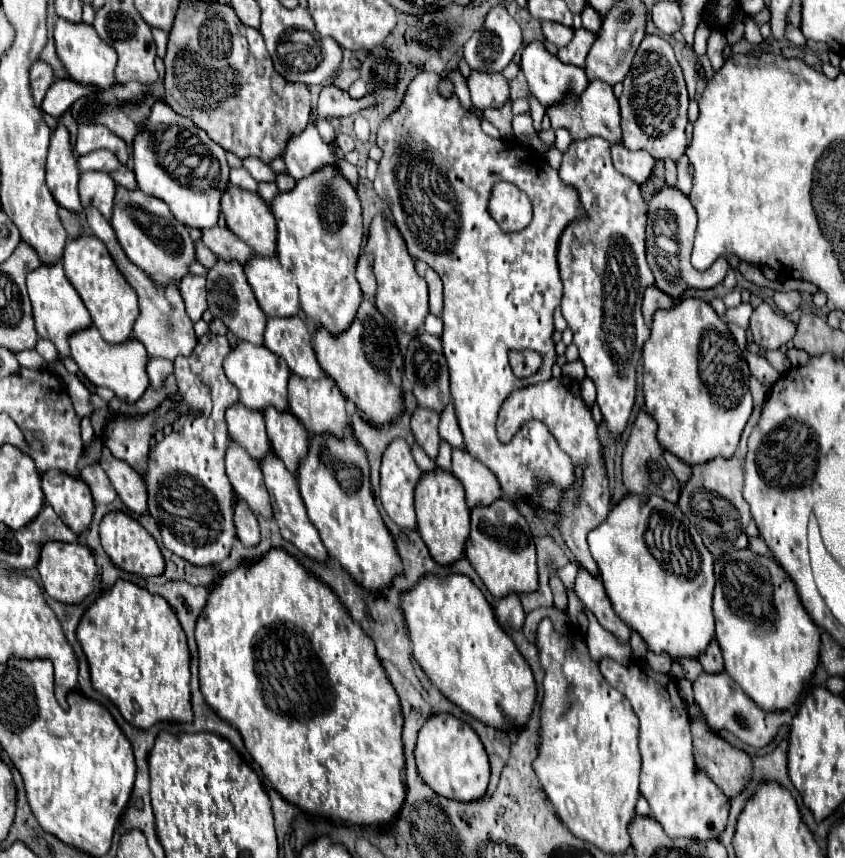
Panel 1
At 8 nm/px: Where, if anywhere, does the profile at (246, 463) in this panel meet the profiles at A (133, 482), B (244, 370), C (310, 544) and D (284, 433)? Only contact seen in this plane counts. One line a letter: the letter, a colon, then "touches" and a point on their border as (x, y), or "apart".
A: apart
B: apart
C: touches (266, 489)
D: apart

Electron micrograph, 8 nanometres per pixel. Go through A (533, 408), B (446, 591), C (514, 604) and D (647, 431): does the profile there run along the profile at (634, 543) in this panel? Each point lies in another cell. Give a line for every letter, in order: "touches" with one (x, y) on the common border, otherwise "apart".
A: touches (588, 543)
B: apart
C: apart
D: touches (663, 498)

